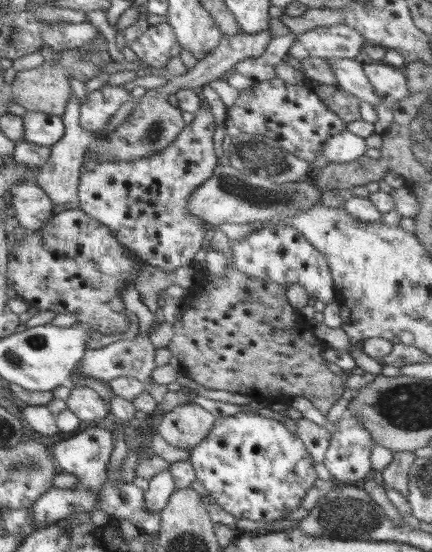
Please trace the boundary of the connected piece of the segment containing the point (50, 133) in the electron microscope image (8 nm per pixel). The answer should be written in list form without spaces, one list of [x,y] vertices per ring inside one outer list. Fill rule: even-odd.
[[[27,111],[23,116],[23,140],[51,147],[65,134],[62,118],[42,112]]]

